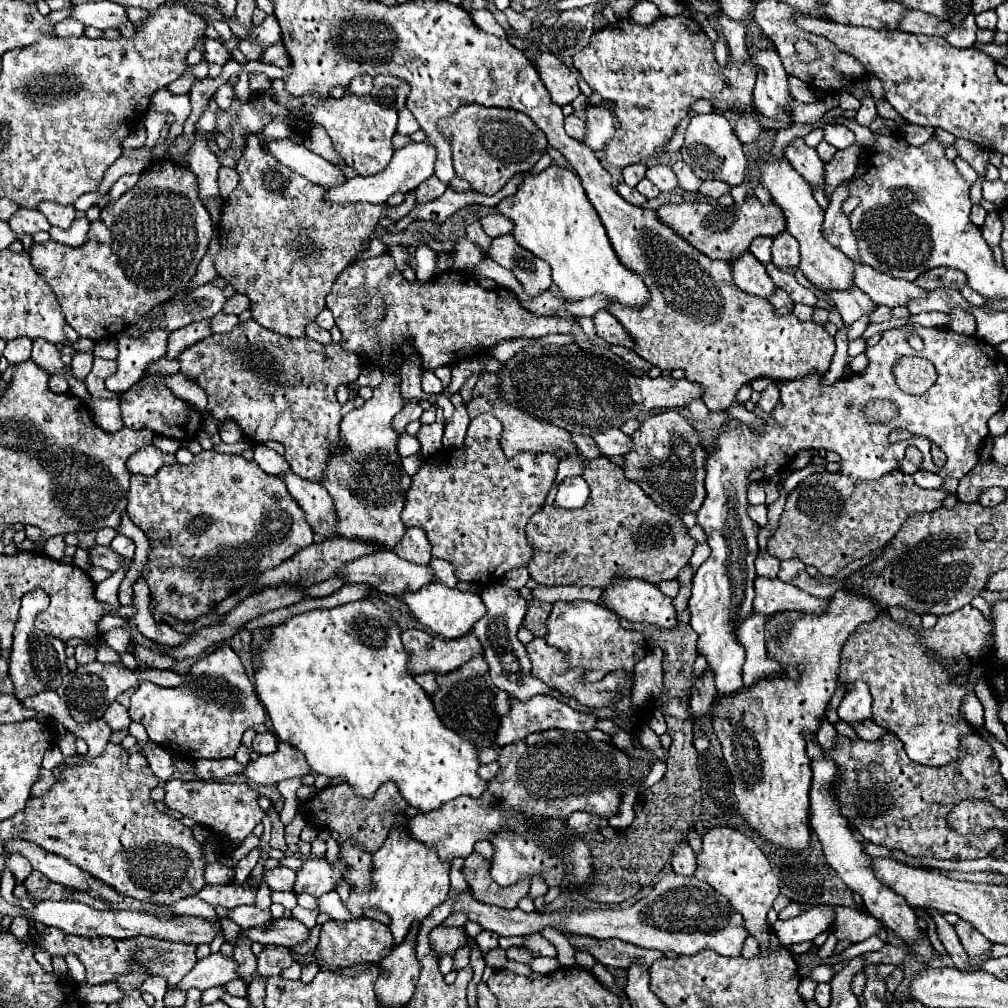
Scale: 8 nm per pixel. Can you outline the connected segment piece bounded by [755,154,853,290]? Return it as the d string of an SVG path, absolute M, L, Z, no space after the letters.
M773 154L759 156L755 160L755 176L759 182L769 190L773 202L783 210L785 214L785 228L791 232L797 242L801 244L801 272L807 276L811 284L815 284L821 290L845 290L853 284L853 262L835 246L831 246L823 234L821 234L821 224L823 224L823 208L815 202L809 182L793 170L793 166L787 160L775 158Z

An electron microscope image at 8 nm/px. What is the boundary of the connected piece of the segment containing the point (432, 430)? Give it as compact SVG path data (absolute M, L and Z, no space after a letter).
M435 422L429 426L421 426L417 432L417 440L421 444L421 456L431 456L441 450L441 438L443 438L443 424Z

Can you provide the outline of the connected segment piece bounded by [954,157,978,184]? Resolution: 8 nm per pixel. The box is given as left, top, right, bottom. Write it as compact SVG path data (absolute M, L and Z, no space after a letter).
M957 157L954 160L955 165L957 166L957 169L961 172L963 178L970 184L972 184L978 177L977 172L964 160L962 160L960 157Z

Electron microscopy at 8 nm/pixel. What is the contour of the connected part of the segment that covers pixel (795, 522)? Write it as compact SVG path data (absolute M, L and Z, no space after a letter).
M910 446L906 449L905 457L898 467L879 480L857 480L857 478L839 474L839 472L831 474L827 470L807 476L789 494L785 510L779 520L781 526L775 530L773 538L767 542L767 552L779 560L799 558L803 564L815 566L823 576L835 576L841 568L845 568L853 560L859 560L859 558L871 554L873 550L885 546L897 534L897 530L903 526L903 522L909 516L913 516L917 512L933 512L933 510L941 508L943 498L949 494L947 490L943 490L943 488L925 490L913 482L913 474L917 470L921 470L921 462L923 462L921 452L915 446Z

